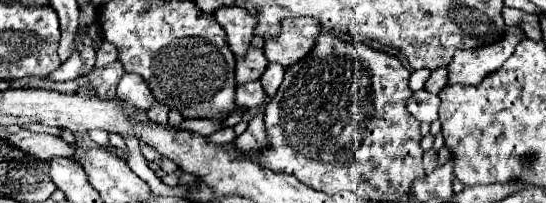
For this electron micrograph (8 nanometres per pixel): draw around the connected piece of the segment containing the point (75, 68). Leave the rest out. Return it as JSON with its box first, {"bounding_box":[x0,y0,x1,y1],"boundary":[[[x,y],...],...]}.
{"bounding_box":[47,47,83,81],"boundary":[[[75,47],[73,55],[61,65],[61,69],[57,69],[47,79],[53,79],[53,81],[71,81],[71,79],[81,77],[81,71],[83,71],[83,57],[79,55],[79,49]]]}

